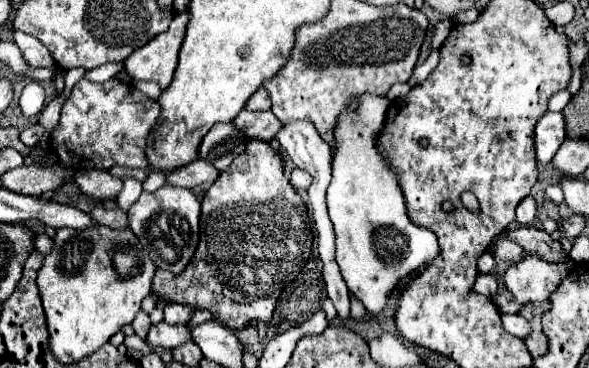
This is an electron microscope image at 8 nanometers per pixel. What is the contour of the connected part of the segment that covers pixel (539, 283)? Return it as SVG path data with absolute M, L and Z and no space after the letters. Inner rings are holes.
M526 256L524 260L508 266L504 272L504 286L520 304L544 302L566 274L568 268L564 264L550 264L538 256Z

